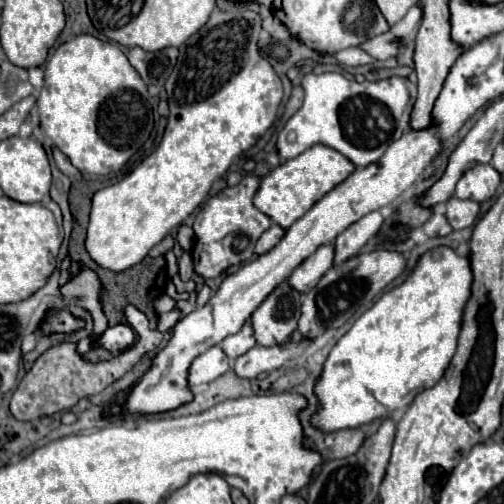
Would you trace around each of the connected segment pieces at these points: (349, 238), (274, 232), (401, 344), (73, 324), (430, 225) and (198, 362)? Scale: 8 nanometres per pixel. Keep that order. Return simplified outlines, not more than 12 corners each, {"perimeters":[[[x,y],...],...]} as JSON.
{"perimeters":[[[369,212],[335,238],[335,264],[355,256],[383,224]],[[273,224],[257,240],[255,254],[269,252],[285,230]],[[425,252],[329,352],[321,432],[407,408],[451,364],[467,256]],[[59,308],[45,318],[43,332],[75,332],[81,320]],[[441,212],[423,224],[429,238],[447,236],[453,228]],[[213,346],[191,362],[189,386],[207,384],[229,370],[229,358]]]}

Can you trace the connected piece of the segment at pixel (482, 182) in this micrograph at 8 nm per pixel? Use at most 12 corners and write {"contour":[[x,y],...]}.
{"contour":[[477,164],[461,176],[455,196],[485,202],[501,176],[491,164]]}

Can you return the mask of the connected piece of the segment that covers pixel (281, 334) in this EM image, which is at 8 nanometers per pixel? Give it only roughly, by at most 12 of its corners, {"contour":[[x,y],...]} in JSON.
{"contour":[[281,282],[251,314],[263,346],[297,332],[303,294]]}

